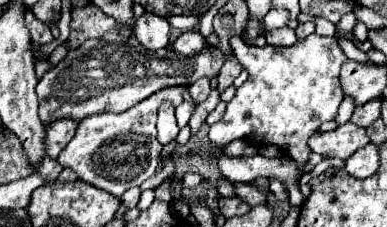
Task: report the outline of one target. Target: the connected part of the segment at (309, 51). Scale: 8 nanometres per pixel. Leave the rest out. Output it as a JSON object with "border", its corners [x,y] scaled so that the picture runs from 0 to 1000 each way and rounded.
{"border":[[[806,145],[755,207],[641,207],[620,154],[605,154],[594,207],[646,330],[610,392],[610,427],[589,454],[579,524],[543,559],[537,612],[558,639],[584,639],[605,612],[661,639],[703,630],[760,709],[786,718],[801,692],[796,604],[837,533],[868,515],[873,463],[889,436],[873,330],[899,251],[879,216],[873,163],[822,163]]]}

